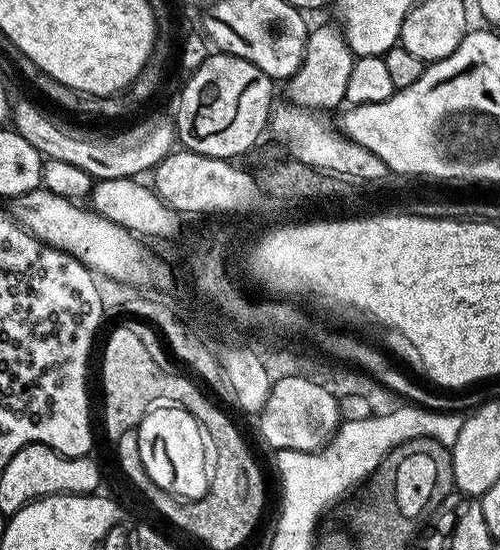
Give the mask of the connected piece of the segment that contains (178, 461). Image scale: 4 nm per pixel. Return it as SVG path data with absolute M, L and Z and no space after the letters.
M176 405L154 407L135 432L141 466L164 493L186 501L198 501L209 490L211 469L205 466L207 438L199 422L186 409Z

